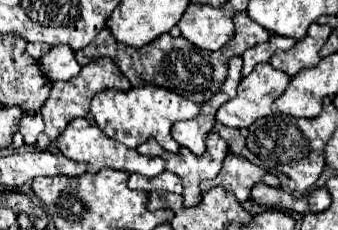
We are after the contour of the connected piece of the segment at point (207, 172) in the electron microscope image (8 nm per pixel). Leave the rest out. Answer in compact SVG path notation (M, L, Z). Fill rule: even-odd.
M210 133L206 137L206 153L200 157L188 151L186 147L180 147L180 153L176 155L166 151L160 153L160 157L166 161L166 171L176 173L182 179L182 185L184 185L182 197L186 207L200 203L202 191L198 187L200 185L198 181L214 179L226 155L228 155L228 143L216 133Z

